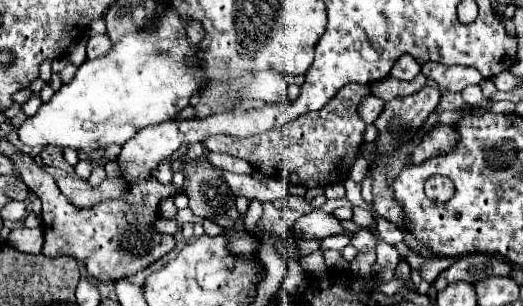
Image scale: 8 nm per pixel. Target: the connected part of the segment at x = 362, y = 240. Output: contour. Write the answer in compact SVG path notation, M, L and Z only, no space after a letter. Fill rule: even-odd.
M358 230L358 232L352 232L352 234L350 234L350 244L352 244L356 250L370 252L370 250L376 248L376 238L374 238L368 230Z

